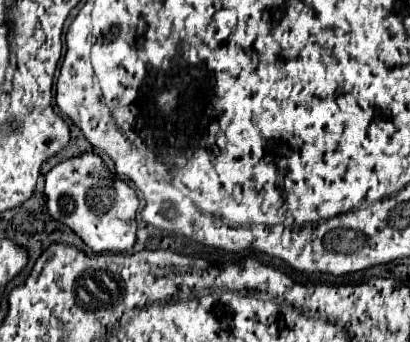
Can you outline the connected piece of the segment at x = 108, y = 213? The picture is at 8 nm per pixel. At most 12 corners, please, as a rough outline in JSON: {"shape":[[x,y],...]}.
{"shape":[[96,153],[46,175],[46,207],[94,253],[126,253],[140,201]]}

